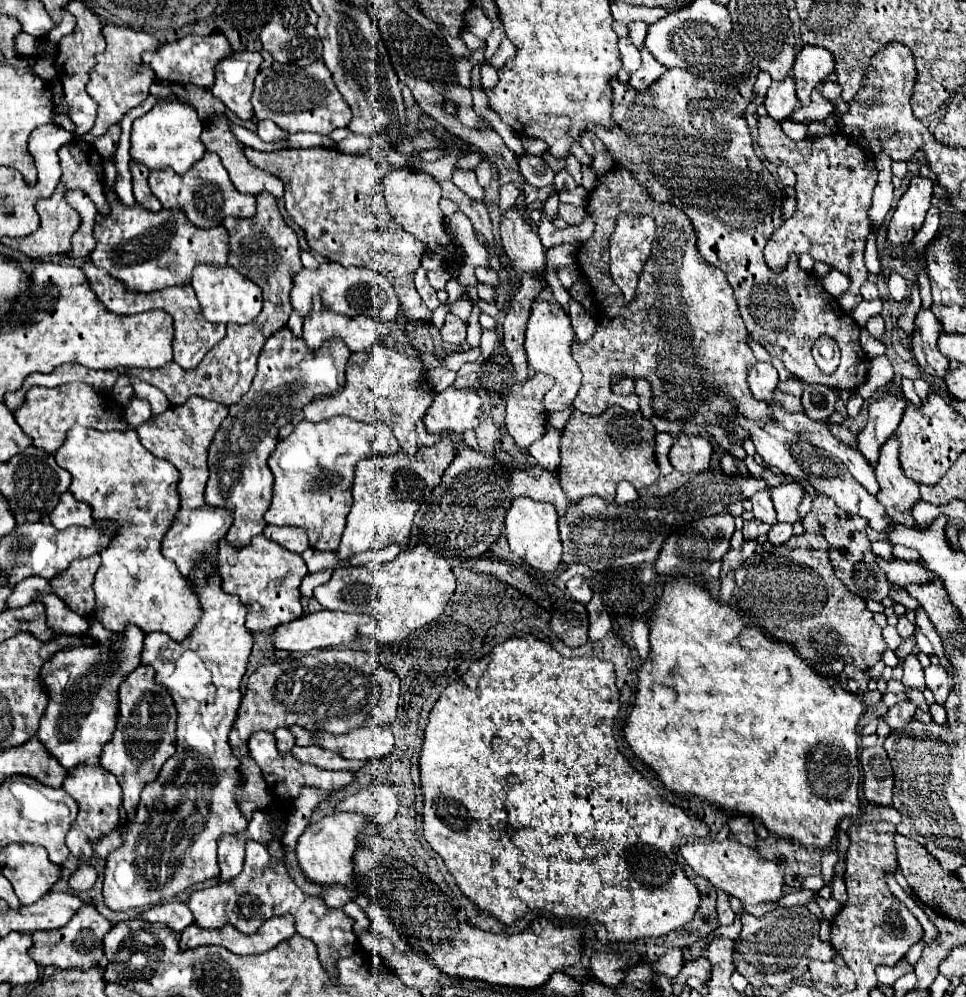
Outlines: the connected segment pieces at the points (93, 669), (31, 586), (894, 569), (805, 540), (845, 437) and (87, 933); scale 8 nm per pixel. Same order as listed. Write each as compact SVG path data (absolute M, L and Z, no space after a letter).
M88 618L88 624L90 628L86 636L92 640L92 646L64 648L40 670L48 708L42 714L36 736L64 768L98 758L102 746L112 740L118 716L118 688L140 666L140 654L144 648L146 632L134 624L128 624L124 632L106 630L96 618Z
M28 576L28 578L24 578L20 584L16 584L14 586L14 590L12 590L12 594L8 596L8 600L6 600L6 610L10 608L20 608L20 606L26 606L26 604L30 604L32 602L32 596L36 594L36 592L52 592L50 590L50 586L48 586L48 580L44 580L44 578L40 578L40 576Z
M878 558L878 566L884 570L888 582L898 584L898 586L906 586L910 582L928 582L936 576L928 568L920 566L918 562L906 562L906 560L896 560L896 558L894 560Z
M804 532L784 546L774 546L770 552L756 552L752 558L744 560L736 570L732 604L748 626L756 626L770 638L790 644L800 658L812 664L832 664L834 660L842 660L864 672L872 668L886 650L882 628L874 622L872 612L866 608L866 600L848 590L844 582L836 578L828 560L828 542L820 534Z
M824 420L824 426L826 426L840 442L844 442L844 444L850 446L852 450L856 450L856 434L854 434L852 430L848 430L848 428L842 426L842 424L832 424L830 420Z
M82 906L74 918L58 930L38 930L32 938L34 944L28 950L36 964L56 966L56 968L92 968L104 962L104 934L112 928L112 922L106 920L94 906Z

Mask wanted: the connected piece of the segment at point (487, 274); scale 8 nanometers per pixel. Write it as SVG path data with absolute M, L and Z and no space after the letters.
M476 268L476 278L478 278L480 284L490 284L490 286L496 286L498 284L498 274L494 270Z

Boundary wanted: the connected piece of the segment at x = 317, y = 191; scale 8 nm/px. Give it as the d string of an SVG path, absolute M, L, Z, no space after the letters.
M244 146L244 156L256 168L272 172L284 182L288 216L304 230L308 246L342 266L366 266L392 282L402 312L414 322L428 322L430 310L422 304L414 288L414 270L420 266L424 246L398 228L386 210L382 196L382 176L392 170L384 160L370 156L342 154L326 148L282 148L258 152Z

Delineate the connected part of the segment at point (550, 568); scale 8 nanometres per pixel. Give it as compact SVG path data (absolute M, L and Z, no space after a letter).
M514 498L510 508L506 510L504 518L506 526L506 538L510 544L510 550L518 554L524 562L528 562L532 568L544 570L544 572L554 572L560 566L560 556L562 556L562 544L558 536L558 516L552 504L548 502L536 502L532 498Z

